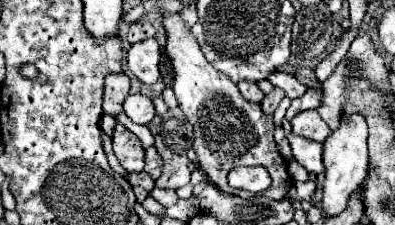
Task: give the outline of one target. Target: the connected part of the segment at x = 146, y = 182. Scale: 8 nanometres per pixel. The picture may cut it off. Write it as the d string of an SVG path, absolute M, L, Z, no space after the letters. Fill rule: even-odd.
M141 171L141 173L129 173L129 181L131 181L133 185L141 185L141 187L147 189L149 193L155 189L155 179L151 179L145 171Z

